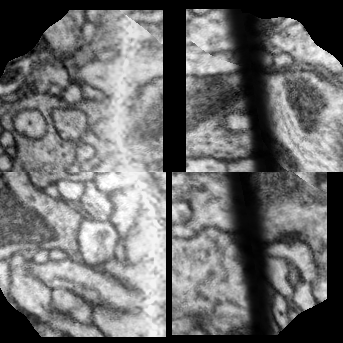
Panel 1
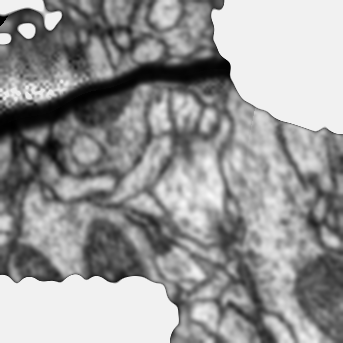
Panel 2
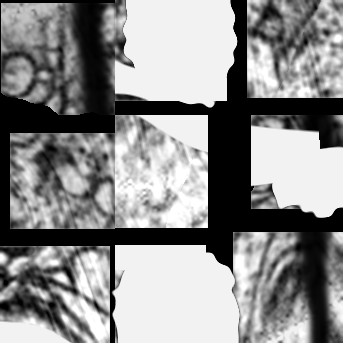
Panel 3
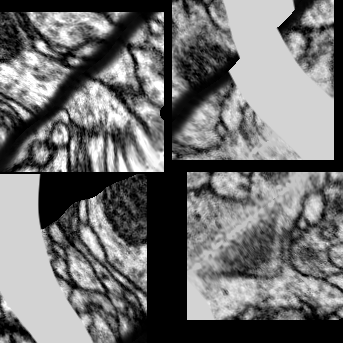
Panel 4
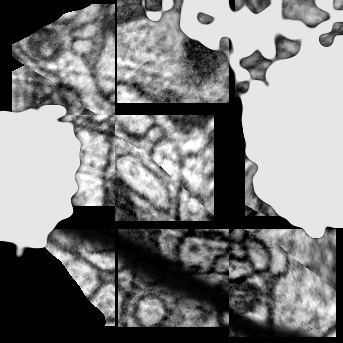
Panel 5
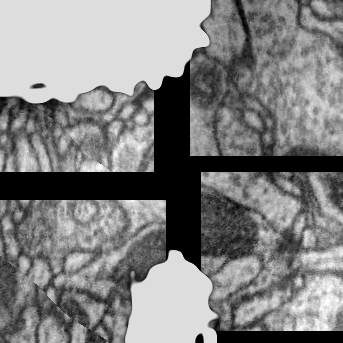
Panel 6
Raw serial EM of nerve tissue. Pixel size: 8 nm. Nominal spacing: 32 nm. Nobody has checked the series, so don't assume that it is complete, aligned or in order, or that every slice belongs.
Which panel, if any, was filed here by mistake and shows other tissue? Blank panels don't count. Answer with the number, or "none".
3

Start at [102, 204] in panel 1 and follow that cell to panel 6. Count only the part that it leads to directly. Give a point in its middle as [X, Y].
[40, 276]

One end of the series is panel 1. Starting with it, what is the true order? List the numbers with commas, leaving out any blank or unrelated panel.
1, 2, 4, 5, 6

